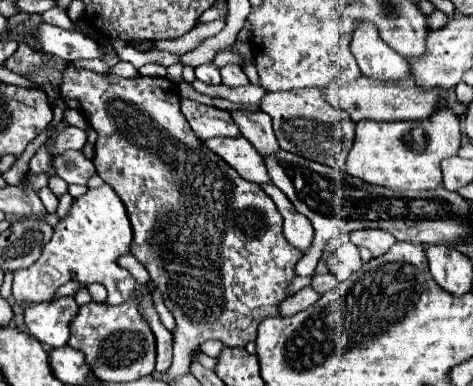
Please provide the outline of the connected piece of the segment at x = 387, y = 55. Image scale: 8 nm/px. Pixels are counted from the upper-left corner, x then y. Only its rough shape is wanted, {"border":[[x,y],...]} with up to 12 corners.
{"border":[[358,26],[352,54],[362,76],[382,82],[410,78],[408,62]]}

